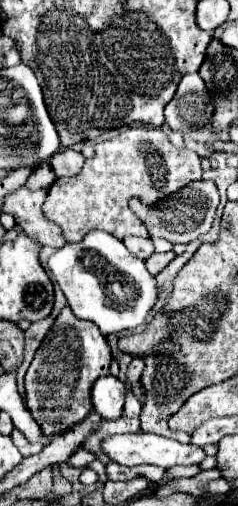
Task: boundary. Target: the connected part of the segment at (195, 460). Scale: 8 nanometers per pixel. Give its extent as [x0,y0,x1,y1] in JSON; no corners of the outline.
[100,431,206,469]

